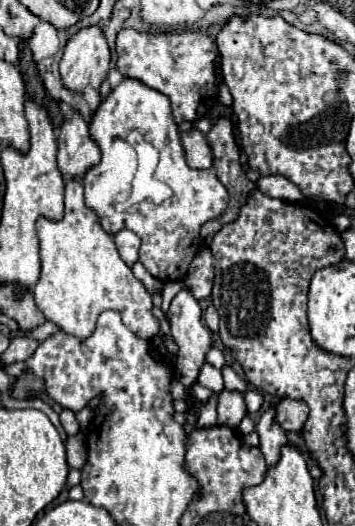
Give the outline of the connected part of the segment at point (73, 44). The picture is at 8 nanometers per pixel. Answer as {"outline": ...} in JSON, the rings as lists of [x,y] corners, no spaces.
{"outline":[[[97,26],[79,30],[65,46],[65,54],[59,62],[63,86],[67,90],[83,92],[87,84],[99,90],[109,72],[111,50]]]}

